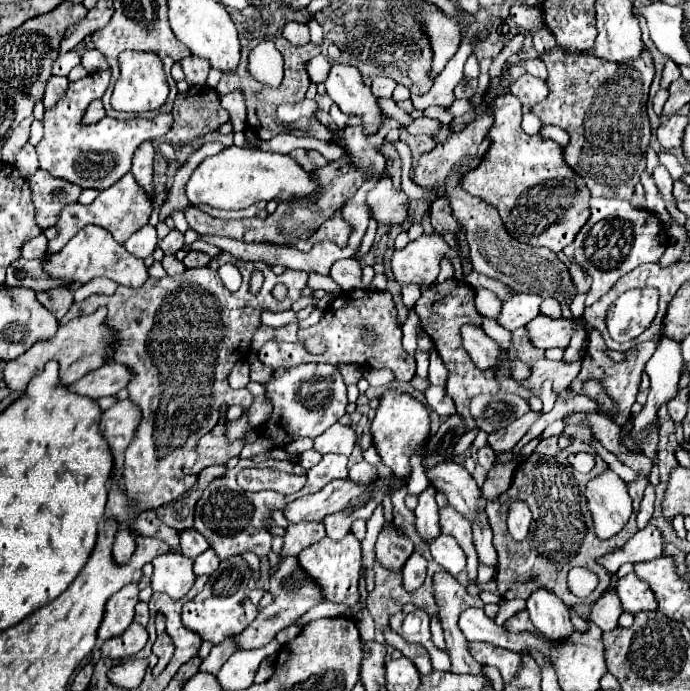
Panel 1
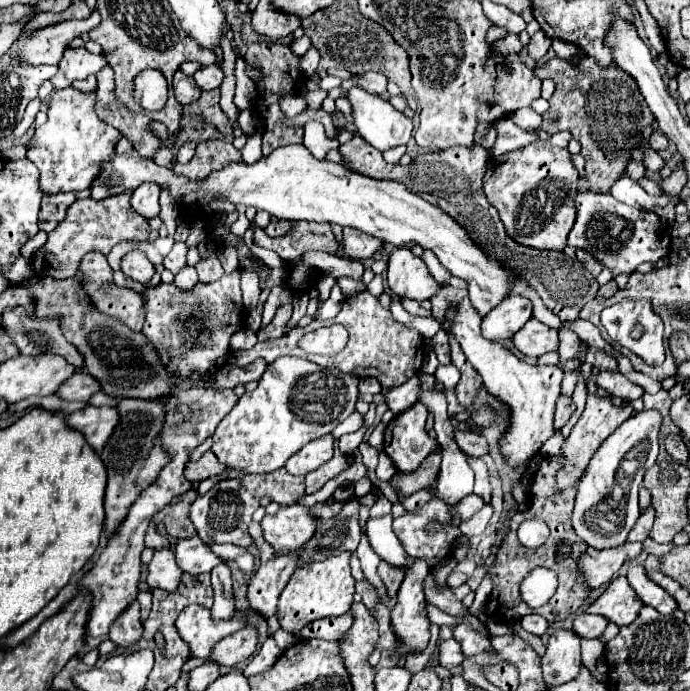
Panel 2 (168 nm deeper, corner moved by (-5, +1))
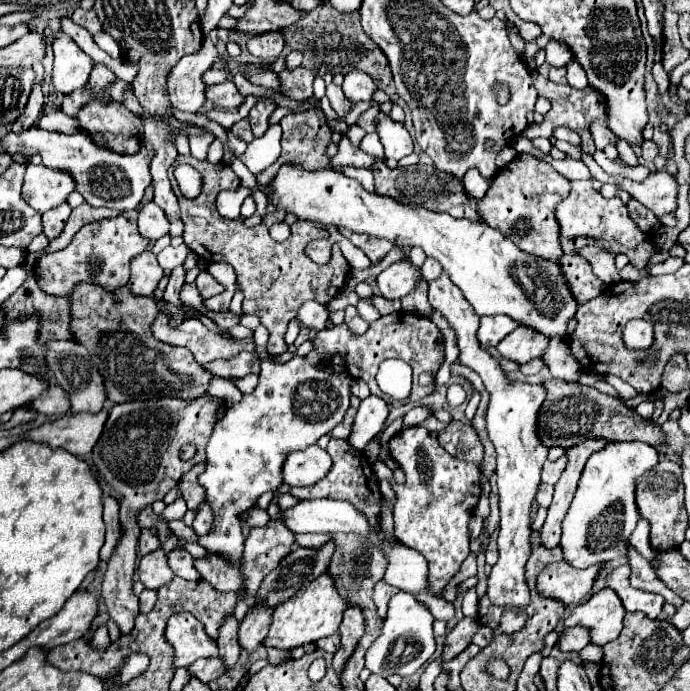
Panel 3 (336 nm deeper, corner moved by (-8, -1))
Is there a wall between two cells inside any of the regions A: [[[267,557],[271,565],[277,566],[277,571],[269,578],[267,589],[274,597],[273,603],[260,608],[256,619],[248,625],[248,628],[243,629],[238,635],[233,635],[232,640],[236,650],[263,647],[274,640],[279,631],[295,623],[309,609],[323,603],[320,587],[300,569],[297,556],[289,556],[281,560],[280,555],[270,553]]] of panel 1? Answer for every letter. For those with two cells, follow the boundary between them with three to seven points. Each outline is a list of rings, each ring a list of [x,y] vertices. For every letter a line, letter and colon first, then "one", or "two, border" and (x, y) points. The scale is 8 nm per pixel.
A: one

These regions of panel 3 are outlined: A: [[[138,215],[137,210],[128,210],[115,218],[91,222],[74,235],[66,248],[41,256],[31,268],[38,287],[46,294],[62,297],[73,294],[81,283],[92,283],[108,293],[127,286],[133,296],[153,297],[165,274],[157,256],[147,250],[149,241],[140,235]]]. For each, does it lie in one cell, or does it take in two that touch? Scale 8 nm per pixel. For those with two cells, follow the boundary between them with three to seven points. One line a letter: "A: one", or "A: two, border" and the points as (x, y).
A: two, border (146, 250), (136, 255), (130, 261), (127, 285)

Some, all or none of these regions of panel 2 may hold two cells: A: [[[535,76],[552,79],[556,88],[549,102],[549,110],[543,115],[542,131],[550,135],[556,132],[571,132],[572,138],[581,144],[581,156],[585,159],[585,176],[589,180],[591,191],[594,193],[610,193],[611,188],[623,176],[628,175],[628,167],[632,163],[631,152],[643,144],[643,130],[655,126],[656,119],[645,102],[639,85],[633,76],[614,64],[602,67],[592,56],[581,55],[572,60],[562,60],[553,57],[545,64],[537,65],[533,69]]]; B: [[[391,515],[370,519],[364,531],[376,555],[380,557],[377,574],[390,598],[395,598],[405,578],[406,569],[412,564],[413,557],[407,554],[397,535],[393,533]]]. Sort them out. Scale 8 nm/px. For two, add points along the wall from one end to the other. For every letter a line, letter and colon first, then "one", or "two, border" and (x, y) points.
A: one
B: two, border (380, 559), (385, 559), (389, 563), (405, 569)

